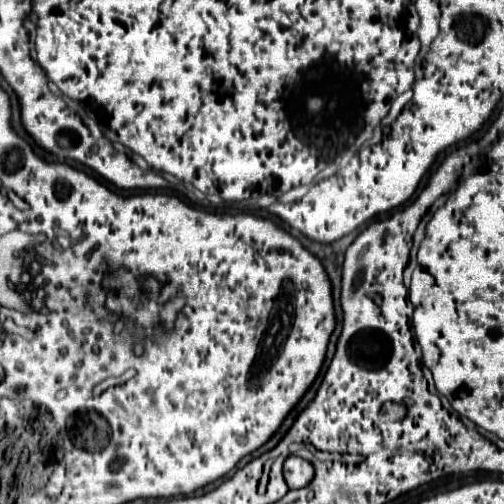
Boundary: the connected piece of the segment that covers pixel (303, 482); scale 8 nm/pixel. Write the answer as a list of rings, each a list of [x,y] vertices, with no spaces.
[[[288,457],[284,465],[284,477],[290,489],[302,489],[314,479],[314,467],[300,457]]]

